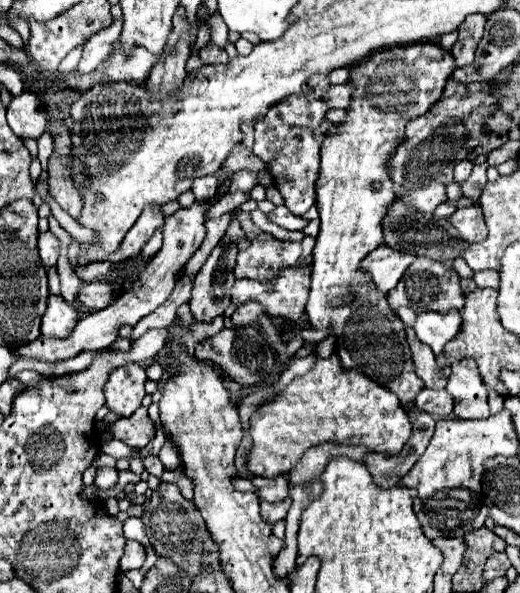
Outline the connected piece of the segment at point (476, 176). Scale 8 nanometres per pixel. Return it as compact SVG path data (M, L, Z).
M486 162L480 165L474 165L474 169L472 169L470 177L468 177L466 181L462 181L462 183L460 183L460 187L462 187L462 195L464 195L464 197L468 197L468 199L472 199L474 203L478 203L478 199L480 199L480 195L482 195L484 185L488 182L486 175L487 169L488 164Z

